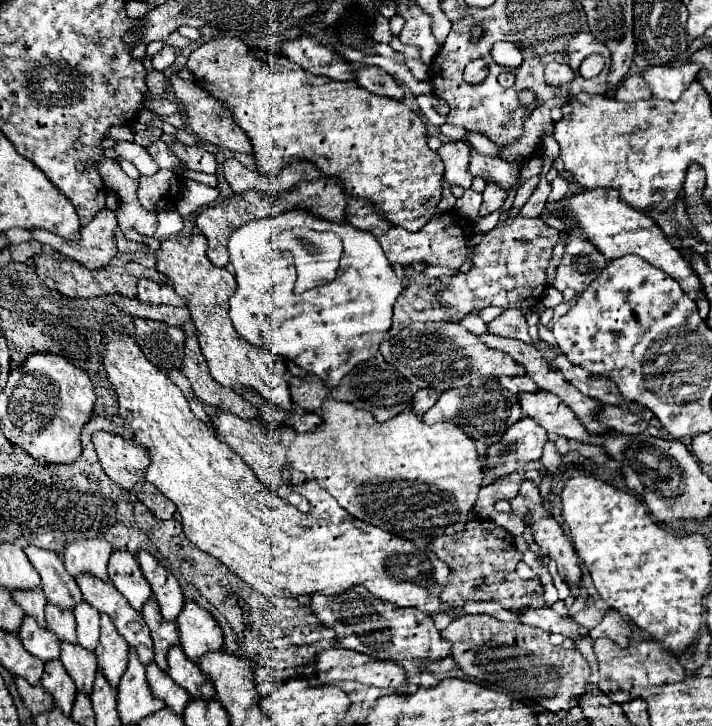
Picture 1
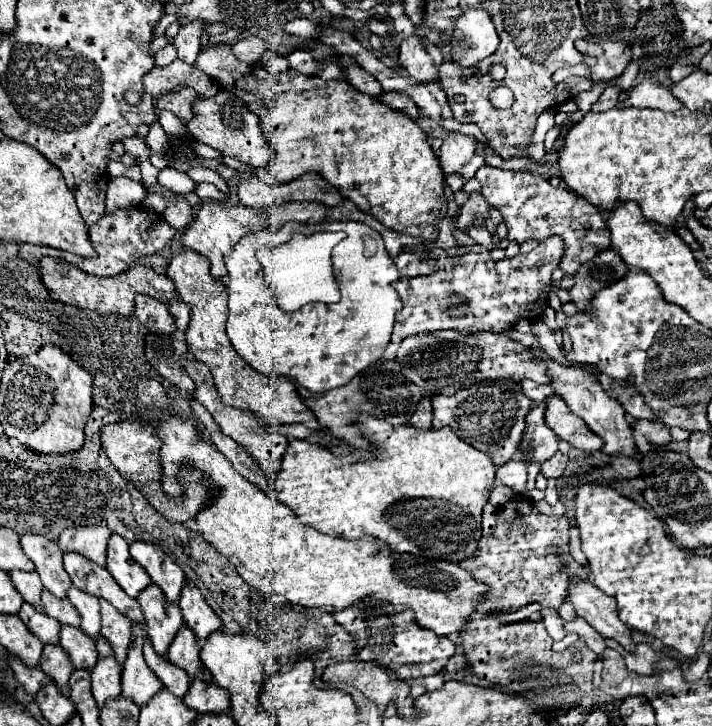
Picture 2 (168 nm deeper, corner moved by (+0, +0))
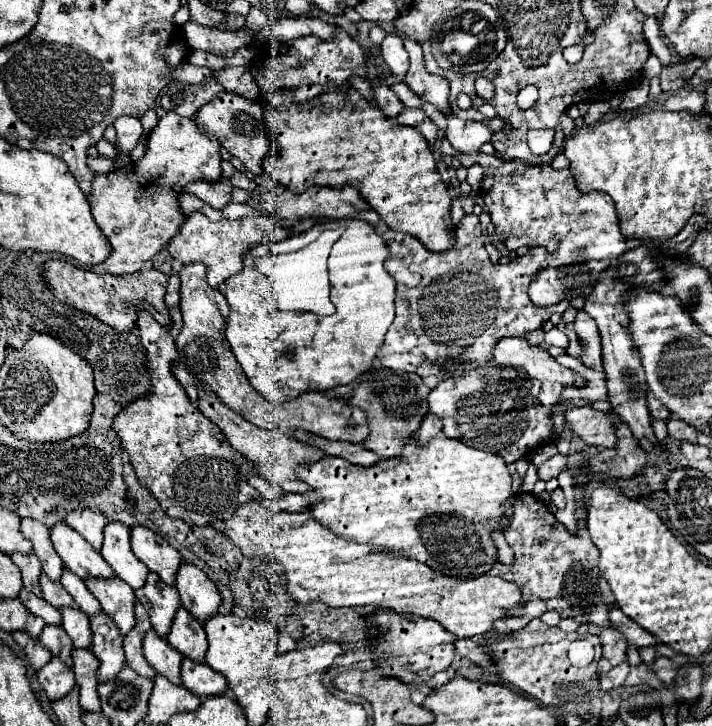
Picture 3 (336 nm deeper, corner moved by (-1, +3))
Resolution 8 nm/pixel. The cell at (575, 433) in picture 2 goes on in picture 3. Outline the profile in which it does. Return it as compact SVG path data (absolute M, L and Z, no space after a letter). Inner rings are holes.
M574 406L566 412L566 420L570 424L570 430L586 444L598 448L614 448L618 442L616 424L622 422L622 418L612 412L594 410L592 406Z

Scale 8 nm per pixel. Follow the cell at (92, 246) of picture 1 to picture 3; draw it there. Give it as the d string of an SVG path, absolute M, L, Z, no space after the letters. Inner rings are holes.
M166 112L158 126L148 134L146 154L138 162L130 162L128 166L116 168L108 174L94 174L92 188L88 196L90 212L94 216L94 222L100 226L100 230L110 238L112 254L106 258L104 268L110 274L132 274L138 272L150 258L154 258L176 234L180 224L184 222L184 212L180 210L178 196L182 194L184 186L190 182L218 182L220 176L220 144L212 134L202 132L194 120L182 118L176 112Z

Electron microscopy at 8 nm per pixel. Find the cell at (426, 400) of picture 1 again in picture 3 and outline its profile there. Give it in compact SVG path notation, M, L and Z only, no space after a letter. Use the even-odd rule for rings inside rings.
M428 414L428 416L424 418L424 422L422 422L422 426L418 428L418 432L416 432L414 438L424 446L424 444L428 444L432 438L436 438L440 432L442 432L442 422L440 422L440 418L436 418L434 414Z

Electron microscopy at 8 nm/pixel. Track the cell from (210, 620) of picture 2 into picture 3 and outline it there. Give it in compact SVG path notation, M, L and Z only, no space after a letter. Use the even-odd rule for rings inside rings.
M184 562L176 574L174 586L180 592L182 606L200 622L208 620L212 614L218 612L222 600L220 592L198 566Z

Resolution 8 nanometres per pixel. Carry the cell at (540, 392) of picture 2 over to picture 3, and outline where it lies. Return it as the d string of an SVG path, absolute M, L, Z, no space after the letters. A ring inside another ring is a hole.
M544 382L542 384L542 390L540 390L540 404L542 406L548 406L548 408L554 408L560 404L560 394L562 394L564 386L558 384L558 382Z

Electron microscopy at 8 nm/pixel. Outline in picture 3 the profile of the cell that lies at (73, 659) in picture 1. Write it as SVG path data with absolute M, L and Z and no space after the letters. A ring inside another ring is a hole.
M62 608L62 628L68 632L76 648L90 648L92 630L90 620L84 612L74 608Z

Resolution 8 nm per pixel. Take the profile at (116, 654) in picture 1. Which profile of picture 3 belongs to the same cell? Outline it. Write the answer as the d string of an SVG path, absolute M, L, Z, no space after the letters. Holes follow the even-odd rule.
M118 576L86 578L86 586L98 598L102 610L118 624L120 632L128 634L134 626L134 590Z

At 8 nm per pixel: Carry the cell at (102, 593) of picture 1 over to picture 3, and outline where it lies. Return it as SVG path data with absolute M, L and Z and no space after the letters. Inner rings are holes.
M66 522L54 524L50 530L50 536L64 566L70 568L82 580L86 580L88 576L94 576L94 578L114 576L114 570L108 566L102 554L92 550L92 546L88 546L88 542L84 542L84 538L80 538L80 534L76 534Z

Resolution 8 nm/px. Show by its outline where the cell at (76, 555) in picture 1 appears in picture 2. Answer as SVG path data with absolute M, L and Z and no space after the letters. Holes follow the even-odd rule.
M101 525L75 527L75 529L65 529L57 539L57 545L63 553L79 553L89 561L105 567L109 537L111 537L111 531L103 529Z

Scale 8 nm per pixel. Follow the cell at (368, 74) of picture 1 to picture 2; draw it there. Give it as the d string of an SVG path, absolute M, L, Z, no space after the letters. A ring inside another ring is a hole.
M383 91L383 93L379 95L379 99L381 99L385 105L389 105L391 109L399 109L399 111L407 113L407 115L409 115L409 117L413 117L413 119L417 119L417 117L419 117L419 109L417 109L417 105L411 101L411 97L409 97L407 93Z

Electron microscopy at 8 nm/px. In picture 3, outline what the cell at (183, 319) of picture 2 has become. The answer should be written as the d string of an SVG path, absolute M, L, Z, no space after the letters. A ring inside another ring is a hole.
M172 262L172 274L170 274L170 282L168 282L168 292L166 292L166 306L170 310L172 322L174 326L182 324L182 316L180 316L180 280L178 280L178 272L180 272L180 264Z

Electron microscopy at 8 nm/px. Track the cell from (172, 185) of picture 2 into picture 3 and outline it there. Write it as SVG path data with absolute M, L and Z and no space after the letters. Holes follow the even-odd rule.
M222 178L220 182L214 184L204 184L204 182L192 182L186 186L186 192L198 196L206 204L210 204L216 210L222 210L232 202L232 184L230 180Z

